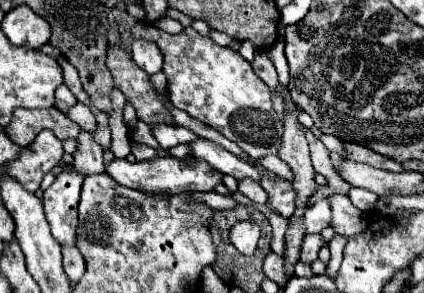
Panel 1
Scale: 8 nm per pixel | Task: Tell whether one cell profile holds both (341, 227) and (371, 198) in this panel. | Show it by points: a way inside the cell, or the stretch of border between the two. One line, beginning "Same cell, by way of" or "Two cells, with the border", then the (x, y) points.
Two cells, with the border (347, 195), (348, 198), (350, 198), (352, 204), (356, 206), (356, 208), (359, 208), (360, 210), (362, 210), (362, 212), (372, 213)

